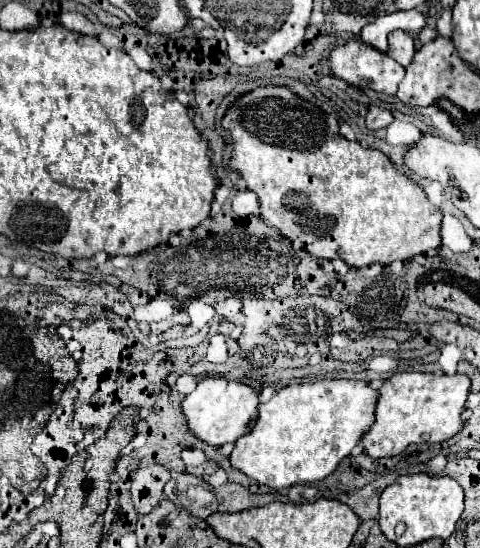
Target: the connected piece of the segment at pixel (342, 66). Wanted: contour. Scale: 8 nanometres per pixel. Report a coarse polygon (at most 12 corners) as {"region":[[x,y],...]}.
{"region":[[361,40],[327,58],[333,76],[395,96],[405,68]]}

